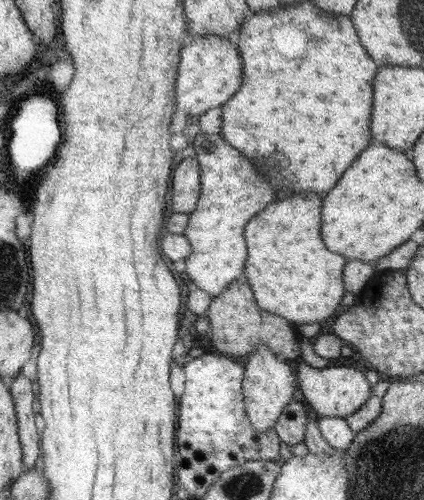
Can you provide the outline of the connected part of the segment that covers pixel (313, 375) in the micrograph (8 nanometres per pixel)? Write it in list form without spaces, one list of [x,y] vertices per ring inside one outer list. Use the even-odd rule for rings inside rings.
[[[305,362],[297,365],[297,387],[303,393],[307,407],[316,412],[318,417],[345,418],[359,411],[371,397],[371,385],[363,371],[346,366],[327,366],[323,369],[311,367]]]

